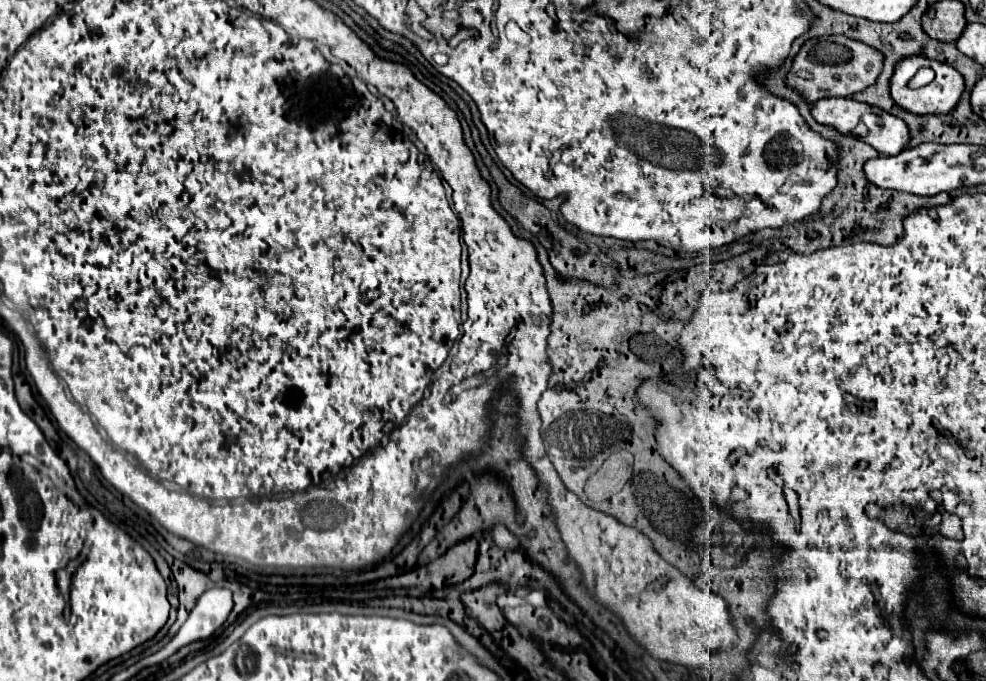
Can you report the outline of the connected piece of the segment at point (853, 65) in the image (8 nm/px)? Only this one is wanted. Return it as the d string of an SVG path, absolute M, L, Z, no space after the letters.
M822 36L808 40L800 48L786 82L812 104L824 98L852 98L856 92L864 92L876 84L882 66L884 54L880 50L848 36Z

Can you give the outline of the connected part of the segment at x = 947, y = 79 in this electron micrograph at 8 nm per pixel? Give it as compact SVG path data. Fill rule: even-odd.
M910 56L910 58L902 60L902 64L898 64L898 68L890 80L890 92L892 92L894 102L898 102L898 106L902 106L904 110L908 110L912 114L940 116L940 114L950 114L958 106L962 94L966 92L966 84L964 84L962 76L954 68L950 68L948 64L938 64L936 60L926 60L924 56ZM920 68L932 68L936 72L936 78L928 86L914 90L914 88L910 88L910 80L916 76L916 72Z

